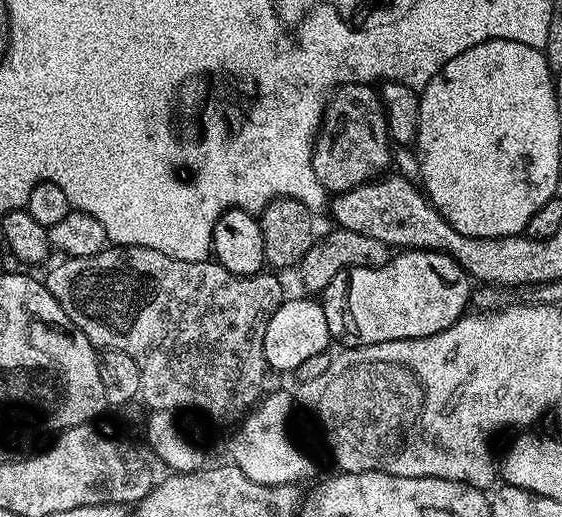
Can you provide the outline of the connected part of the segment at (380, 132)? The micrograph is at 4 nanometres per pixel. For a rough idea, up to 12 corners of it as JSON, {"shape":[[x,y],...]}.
{"shape":[[344,84],[325,101],[310,161],[327,193],[385,173],[381,95]]}

